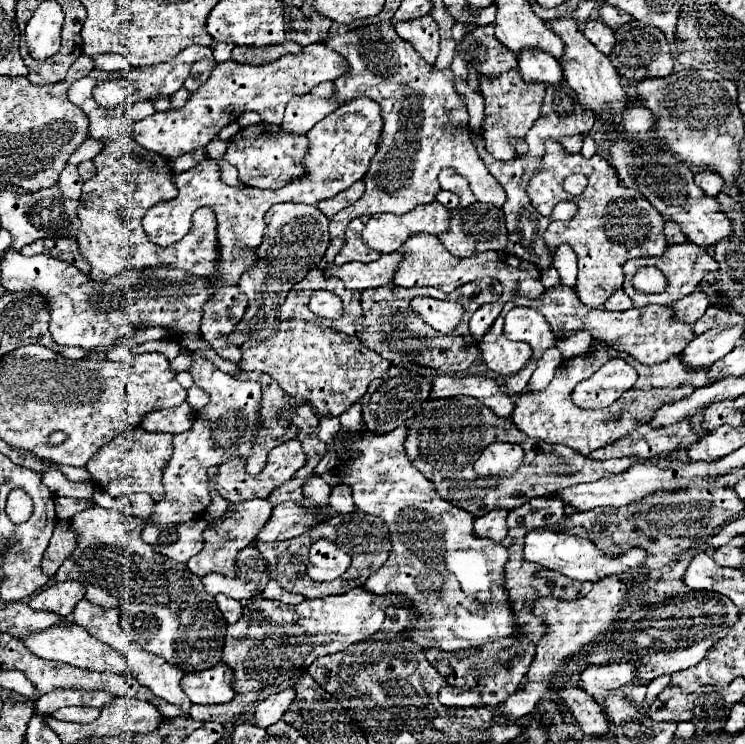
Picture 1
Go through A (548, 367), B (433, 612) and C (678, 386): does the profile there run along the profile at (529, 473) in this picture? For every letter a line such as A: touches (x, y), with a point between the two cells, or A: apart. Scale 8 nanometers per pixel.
A: apart
B: touches (430, 479)
C: touches (563, 445)

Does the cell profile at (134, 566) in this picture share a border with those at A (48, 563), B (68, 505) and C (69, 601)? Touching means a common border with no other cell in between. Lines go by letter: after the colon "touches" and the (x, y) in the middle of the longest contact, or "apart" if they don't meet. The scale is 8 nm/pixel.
A: touches (71, 552)
B: touches (80, 511)
C: touches (75, 581)

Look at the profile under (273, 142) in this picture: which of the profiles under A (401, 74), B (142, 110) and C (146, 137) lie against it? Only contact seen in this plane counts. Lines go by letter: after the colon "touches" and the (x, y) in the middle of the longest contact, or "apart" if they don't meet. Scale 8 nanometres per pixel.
A: touches (290, 131)
B: apart
C: touches (270, 123)

